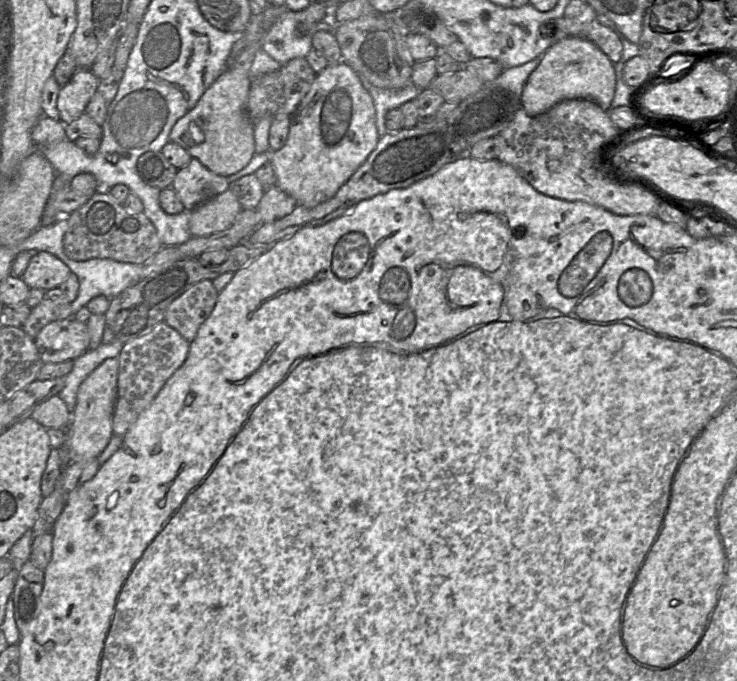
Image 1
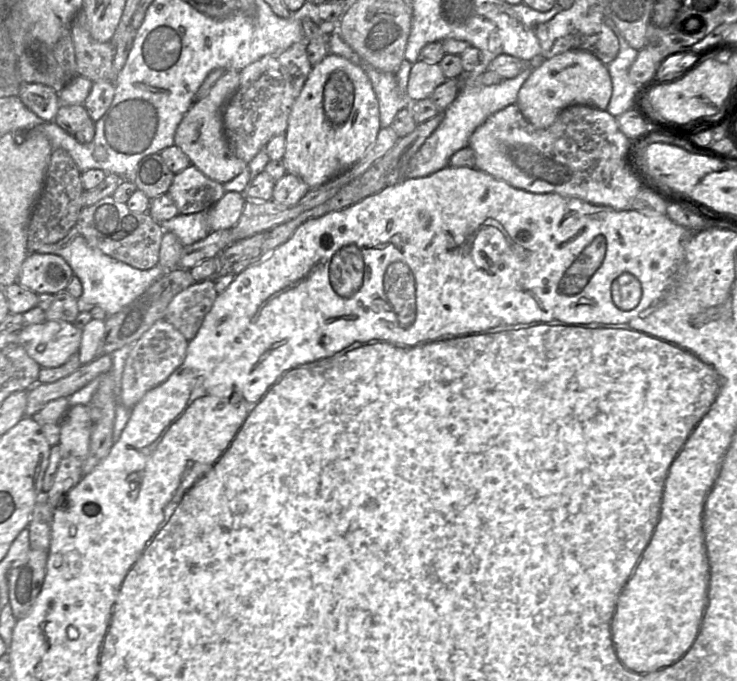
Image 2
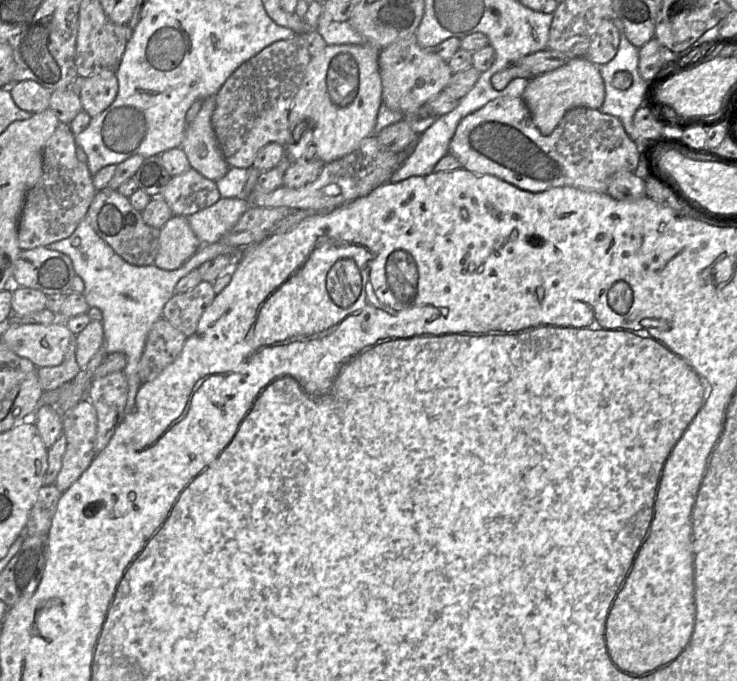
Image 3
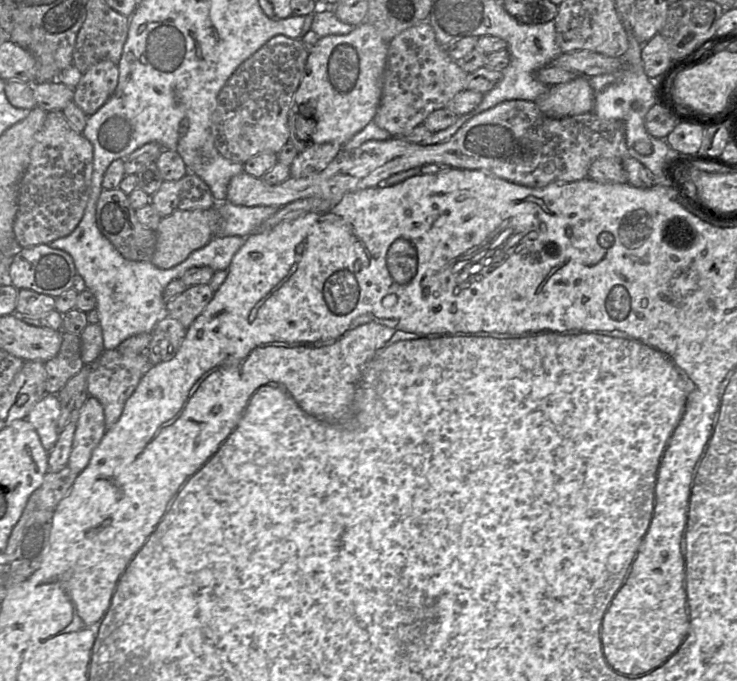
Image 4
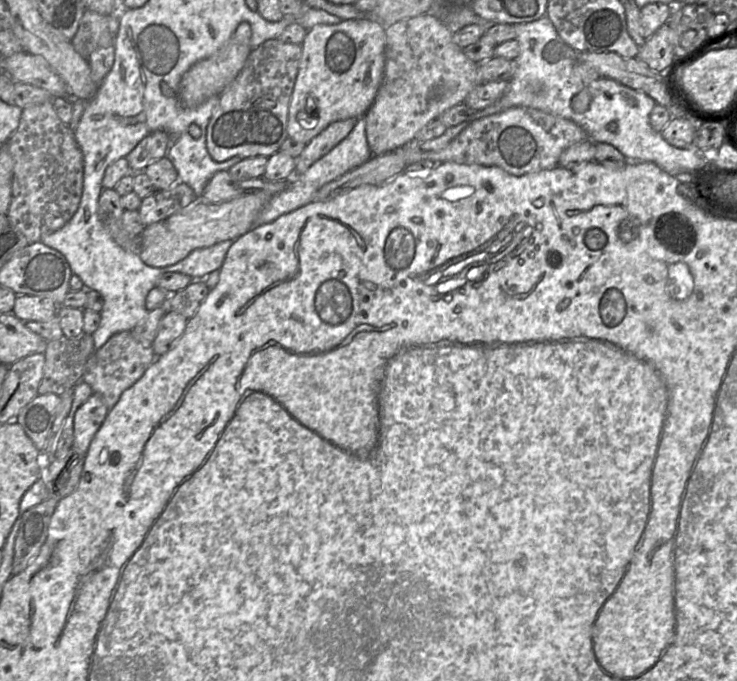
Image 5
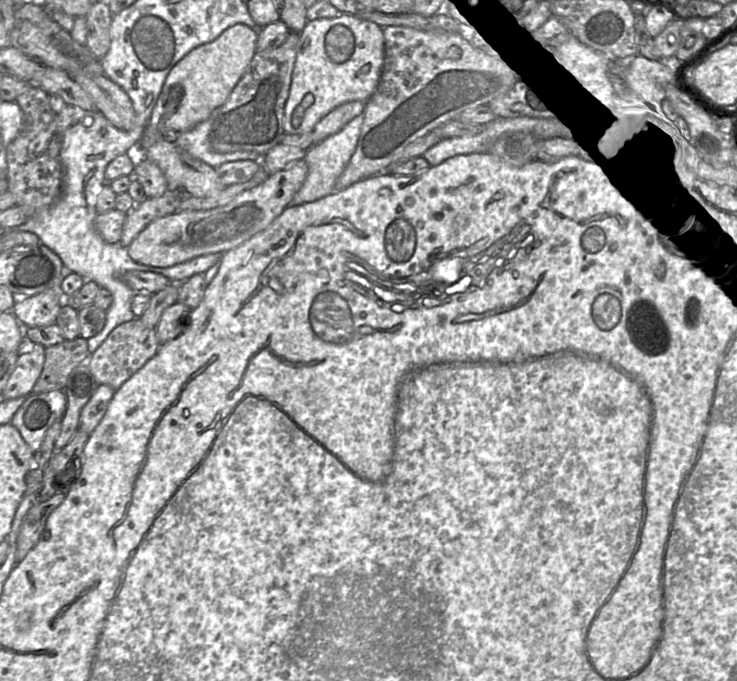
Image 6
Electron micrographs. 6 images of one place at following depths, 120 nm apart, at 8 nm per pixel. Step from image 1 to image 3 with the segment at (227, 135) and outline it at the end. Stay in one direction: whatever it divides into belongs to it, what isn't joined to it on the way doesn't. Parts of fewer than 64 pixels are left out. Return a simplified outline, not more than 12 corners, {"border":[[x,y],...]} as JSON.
{"border":[[204,100],[181,144],[190,168],[214,182],[230,168]]}

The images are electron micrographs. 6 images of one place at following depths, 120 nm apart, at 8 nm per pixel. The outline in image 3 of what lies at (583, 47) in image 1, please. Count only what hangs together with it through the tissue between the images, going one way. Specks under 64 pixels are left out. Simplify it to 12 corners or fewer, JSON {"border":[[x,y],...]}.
{"border":[[585,58],[529,80],[522,99],[542,135],[572,108],[600,109],[605,85]]}

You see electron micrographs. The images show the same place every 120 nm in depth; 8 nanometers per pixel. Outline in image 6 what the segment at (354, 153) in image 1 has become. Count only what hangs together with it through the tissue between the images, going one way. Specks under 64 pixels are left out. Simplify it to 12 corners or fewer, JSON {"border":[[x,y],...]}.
{"border":[[359,16],[299,33],[284,132],[366,102],[383,28]]}

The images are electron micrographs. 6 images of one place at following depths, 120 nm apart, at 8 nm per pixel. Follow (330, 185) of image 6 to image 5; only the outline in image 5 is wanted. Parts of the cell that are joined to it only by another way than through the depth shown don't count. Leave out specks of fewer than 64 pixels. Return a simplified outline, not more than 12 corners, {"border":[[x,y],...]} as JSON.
{"border":[[365,120],[305,173],[293,174],[252,229],[312,202],[321,187],[372,154]]}

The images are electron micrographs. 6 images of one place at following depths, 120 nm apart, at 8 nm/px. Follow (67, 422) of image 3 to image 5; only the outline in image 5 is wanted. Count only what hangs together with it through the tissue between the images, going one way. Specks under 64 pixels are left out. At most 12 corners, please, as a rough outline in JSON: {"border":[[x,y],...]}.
{"border":[[94,392],[76,411],[73,450],[85,456],[109,408]]}

